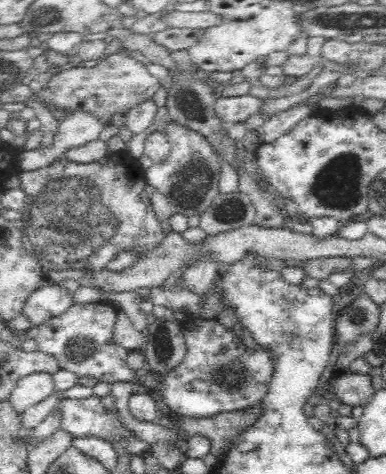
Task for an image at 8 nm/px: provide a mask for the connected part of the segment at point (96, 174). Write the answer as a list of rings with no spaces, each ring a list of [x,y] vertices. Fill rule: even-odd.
[[[128,152],[109,153],[105,158],[101,158],[99,161],[93,163],[75,163],[67,160],[67,158],[60,158],[55,159],[55,161],[47,165],[47,167],[41,167],[41,169],[35,171],[18,173],[20,187],[23,188],[26,193],[26,202],[23,209],[25,216],[19,223],[22,229],[21,240],[23,241],[24,249],[27,250],[27,254],[30,256],[35,255],[43,265],[44,270],[55,268],[65,271],[66,268],[74,268],[90,272],[99,271],[105,268],[118,252],[129,248],[137,248],[139,251],[145,252],[146,249],[157,247],[166,236],[163,227],[159,224],[155,212],[151,207],[150,196],[153,188],[145,182],[143,170],[139,169],[138,162],[131,157]]]

